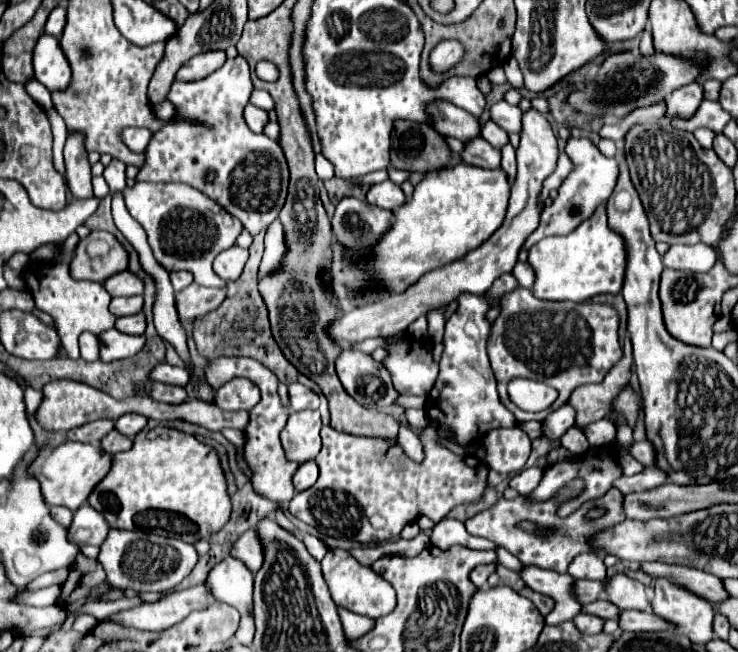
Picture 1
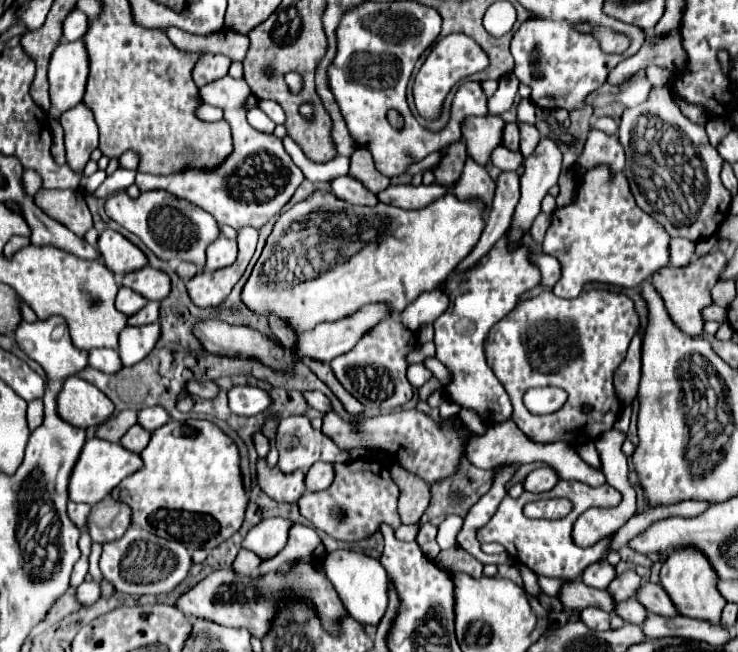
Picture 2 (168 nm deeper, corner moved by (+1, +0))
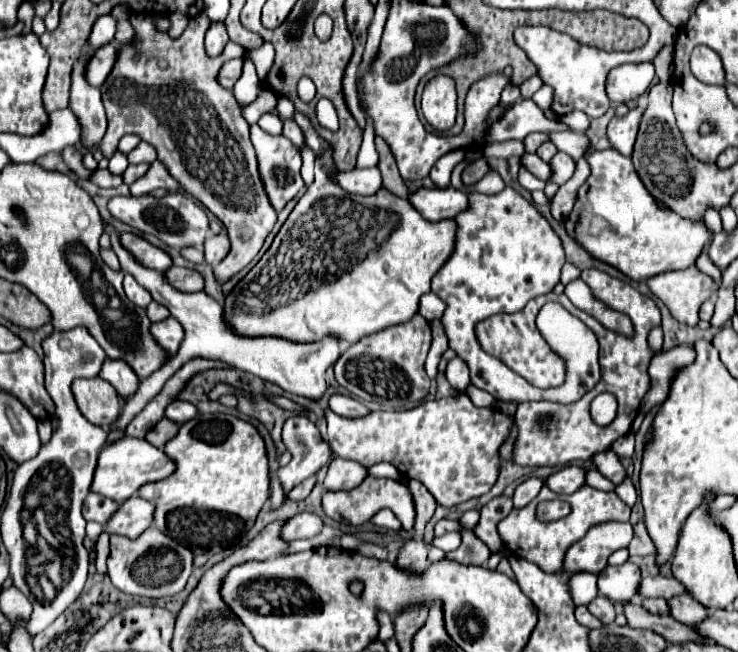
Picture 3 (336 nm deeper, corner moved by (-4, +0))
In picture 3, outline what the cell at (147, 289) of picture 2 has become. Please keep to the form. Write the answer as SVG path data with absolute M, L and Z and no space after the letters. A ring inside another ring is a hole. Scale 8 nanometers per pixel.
M170 267L166 271L168 281L186 293L194 293L194 291L204 291L204 277L194 271L194 269L184 269L184 267Z

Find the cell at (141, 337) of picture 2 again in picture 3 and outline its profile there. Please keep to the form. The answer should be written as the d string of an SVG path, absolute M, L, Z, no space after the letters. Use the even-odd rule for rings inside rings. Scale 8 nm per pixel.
M168 317L164 321L158 321L152 325L152 335L156 337L156 341L170 353L176 355L176 351L180 349L180 339L184 339L184 329L180 327L180 323L176 323L176 319Z

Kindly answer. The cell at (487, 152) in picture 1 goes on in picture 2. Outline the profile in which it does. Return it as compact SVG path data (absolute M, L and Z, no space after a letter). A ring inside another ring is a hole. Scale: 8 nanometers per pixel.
M495 147L491 153L491 163L501 171L515 171L523 163L523 155L509 151L507 147Z

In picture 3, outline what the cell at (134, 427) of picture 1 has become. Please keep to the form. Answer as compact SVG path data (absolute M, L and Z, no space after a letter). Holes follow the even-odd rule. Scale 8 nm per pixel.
M174 401L166 409L166 417L172 419L172 421L176 421L176 423L186 423L186 421L194 419L196 415L198 415L196 405L192 405L188 401Z

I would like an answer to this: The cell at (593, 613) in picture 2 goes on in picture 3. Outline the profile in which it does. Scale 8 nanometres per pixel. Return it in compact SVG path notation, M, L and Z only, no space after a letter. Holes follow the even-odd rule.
M598 595L598 597L588 605L588 611L590 611L594 617L598 617L604 625L610 625L610 623L614 621L614 617L616 617L616 607L614 607L614 603L612 603L608 597L604 597L604 595Z

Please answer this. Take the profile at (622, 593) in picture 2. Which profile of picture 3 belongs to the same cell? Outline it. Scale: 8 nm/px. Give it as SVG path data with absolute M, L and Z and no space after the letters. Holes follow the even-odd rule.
M656 575L656 577L648 577L648 579L642 579L640 583L640 595L642 597L664 597L664 599L672 599L680 593L688 593L684 589L684 585L676 579L666 579L662 575Z

